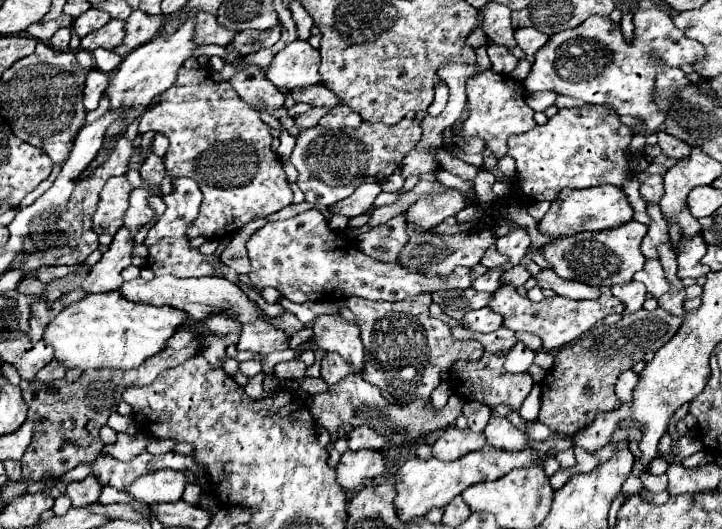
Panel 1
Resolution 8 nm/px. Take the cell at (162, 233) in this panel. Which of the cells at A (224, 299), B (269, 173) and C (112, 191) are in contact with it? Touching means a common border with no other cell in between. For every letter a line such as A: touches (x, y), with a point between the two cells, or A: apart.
A: touches (187, 277)
B: touches (199, 205)
C: apart

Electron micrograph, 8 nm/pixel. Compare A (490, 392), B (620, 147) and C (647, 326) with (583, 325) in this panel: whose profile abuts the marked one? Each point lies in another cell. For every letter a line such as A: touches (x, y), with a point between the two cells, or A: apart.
A: touches (508, 328)
B: apart
C: touches (578, 338)

